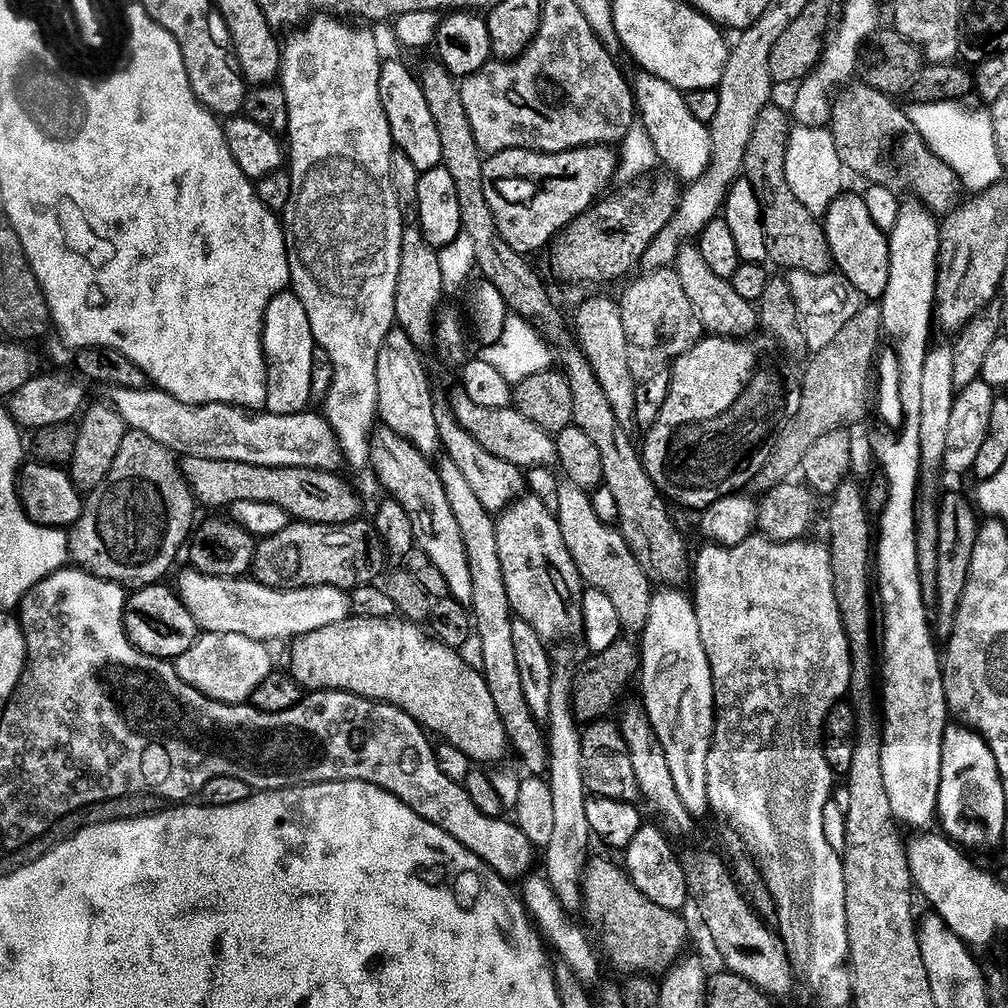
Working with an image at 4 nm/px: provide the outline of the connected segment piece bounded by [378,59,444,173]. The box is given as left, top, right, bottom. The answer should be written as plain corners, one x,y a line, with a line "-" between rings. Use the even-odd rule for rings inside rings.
385,59
380,66
378,90
382,98
382,110
386,110
386,118
390,122
392,143
419,172
429,172
431,168
443,165
442,141
438,139
438,126
430,115
430,106
426,106
426,94
422,94
422,86
417,73
412,72
400,60

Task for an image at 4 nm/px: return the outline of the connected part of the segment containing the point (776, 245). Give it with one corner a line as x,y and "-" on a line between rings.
772,102
760,111
750,134
750,142
746,146
742,172
750,186
754,186
754,194
764,211
762,226
766,234
768,260
776,263
780,270
831,272
834,268
832,251
825,238
823,225
817,216
806,210
806,206
802,206
802,202
798,202
798,198
794,198
794,190
790,190
790,182
786,178
790,116
785,109
784,112
775,108
775,103

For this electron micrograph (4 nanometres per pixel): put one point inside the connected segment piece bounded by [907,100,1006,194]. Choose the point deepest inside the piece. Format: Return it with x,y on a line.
963,137

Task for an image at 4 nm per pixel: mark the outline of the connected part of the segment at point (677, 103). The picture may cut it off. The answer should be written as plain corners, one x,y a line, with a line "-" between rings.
644,74
641,77
634,84
634,99
642,126
656,147
659,163
665,164
677,181
695,182
705,179
712,166
712,134
709,125
690,112
685,93
681,89
656,76

